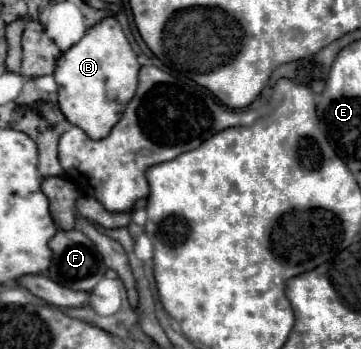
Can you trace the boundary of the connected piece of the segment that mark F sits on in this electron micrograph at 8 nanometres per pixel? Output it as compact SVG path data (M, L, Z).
M60 229L50 241L50 249L54 253L54 261L48 275L56 283L80 291L92 291L104 277L106 267L102 265L96 247L82 231Z

